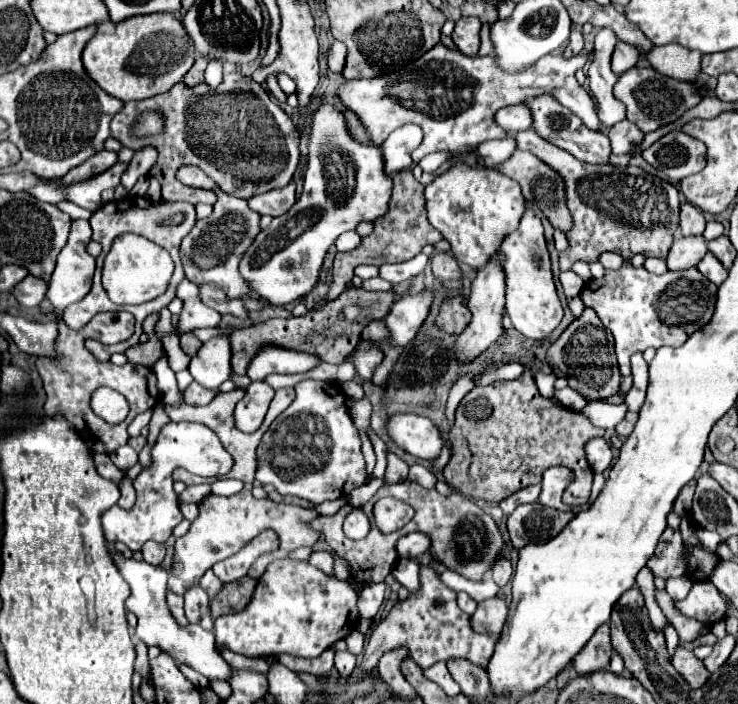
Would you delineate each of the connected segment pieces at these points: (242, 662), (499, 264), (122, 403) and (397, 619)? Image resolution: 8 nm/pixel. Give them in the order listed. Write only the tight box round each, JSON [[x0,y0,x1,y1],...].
[[219,646,269,673],[455,252,505,364],[91,386,127,422],[349,566,497,684]]

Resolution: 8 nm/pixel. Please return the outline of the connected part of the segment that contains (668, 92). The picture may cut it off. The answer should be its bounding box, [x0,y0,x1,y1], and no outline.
[615,66,701,132]

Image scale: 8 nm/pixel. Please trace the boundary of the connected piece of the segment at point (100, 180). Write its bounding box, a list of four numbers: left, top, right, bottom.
[61,162,127,212]

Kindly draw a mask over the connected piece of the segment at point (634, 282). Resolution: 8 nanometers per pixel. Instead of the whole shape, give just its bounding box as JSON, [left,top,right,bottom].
[581,260,717,376]

